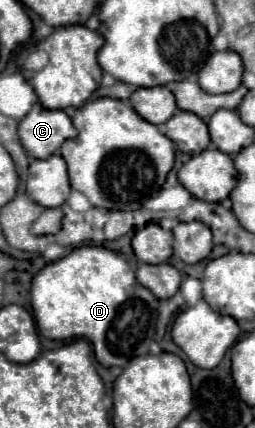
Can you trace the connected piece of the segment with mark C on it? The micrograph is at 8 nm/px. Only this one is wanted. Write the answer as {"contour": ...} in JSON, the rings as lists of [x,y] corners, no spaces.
{"contour":[[[39,103],[33,105],[29,115],[19,123],[19,139],[27,155],[35,159],[47,159],[53,155],[65,139],[77,137],[77,129],[71,119],[59,109],[41,109]]]}

